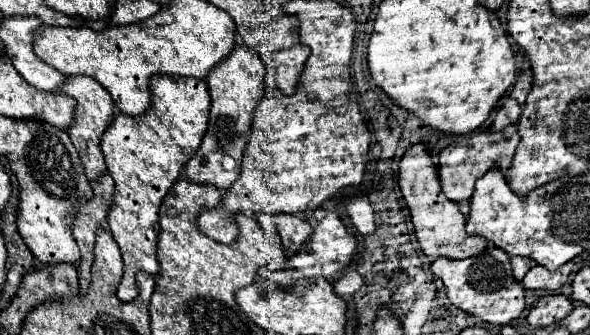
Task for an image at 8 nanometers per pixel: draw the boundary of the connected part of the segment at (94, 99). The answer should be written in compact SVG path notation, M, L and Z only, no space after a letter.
M73 75L73 77L67 77L67 81L59 87L59 91L63 91L65 95L71 95L75 97L77 101L77 107L75 107L75 119L73 119L73 125L67 129L79 157L81 157L81 163L85 167L85 173L89 179L97 179L103 171L107 171L105 167L105 161L103 161L103 153L101 153L101 147L99 147L99 141L101 141L101 135L103 131L107 129L107 125L111 123L113 119L113 99L111 95L105 91L103 85L99 85L95 79L89 79L89 77L81 77L81 75Z

